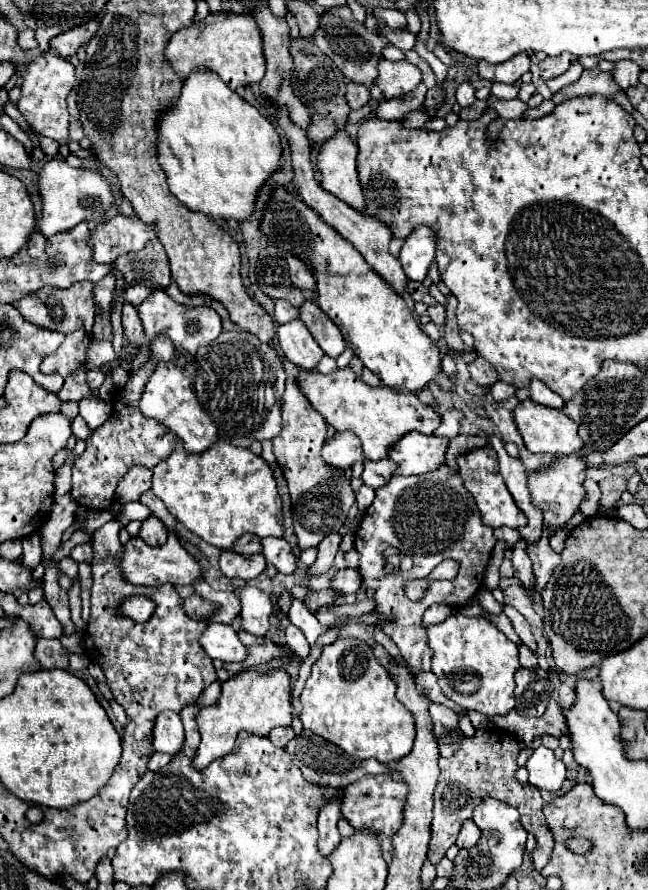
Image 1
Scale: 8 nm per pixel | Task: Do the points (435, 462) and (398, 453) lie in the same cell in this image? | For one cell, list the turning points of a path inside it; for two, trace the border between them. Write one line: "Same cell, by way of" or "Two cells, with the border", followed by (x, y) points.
Same cell, by way of (416, 462)

